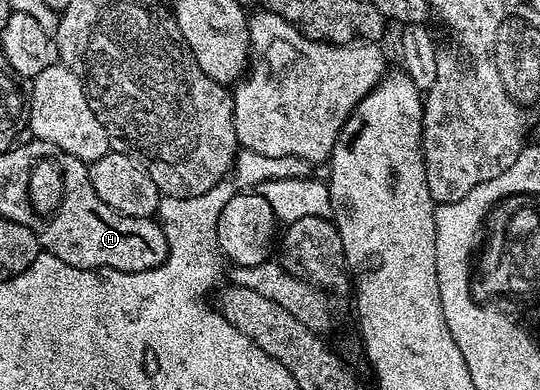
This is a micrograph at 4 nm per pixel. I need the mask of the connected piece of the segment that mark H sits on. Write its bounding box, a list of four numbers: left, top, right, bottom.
[31,153,167,273]

